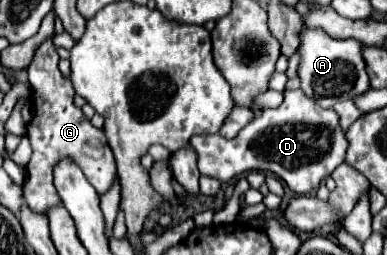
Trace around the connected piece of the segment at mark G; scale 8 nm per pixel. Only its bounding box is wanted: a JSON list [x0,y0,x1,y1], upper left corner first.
[24,37,116,215]

